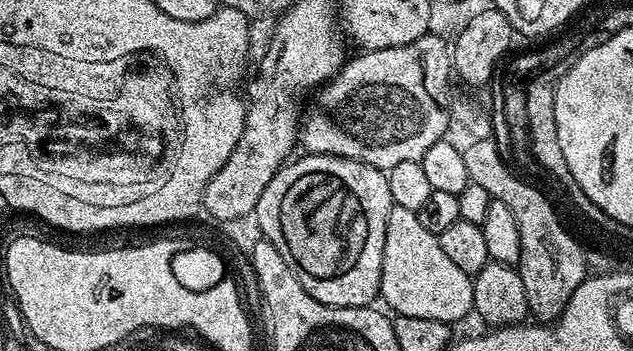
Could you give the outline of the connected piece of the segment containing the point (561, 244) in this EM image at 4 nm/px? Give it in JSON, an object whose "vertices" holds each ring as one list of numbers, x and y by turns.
{"vertices":[[473,138,468,141,469,145,464,145,463,162,467,166,467,174,472,183,483,186,483,190,487,190,493,199,502,200,519,226,521,249,515,267,523,278,523,290,527,290,529,316,537,322,558,320,571,302,571,294,575,294,575,290,587,279,590,269,585,261,586,249,569,240,569,236,561,230,561,225,556,224,556,217,550,212,549,205,532,190,530,181,520,180,505,165,496,142,489,139]]}

